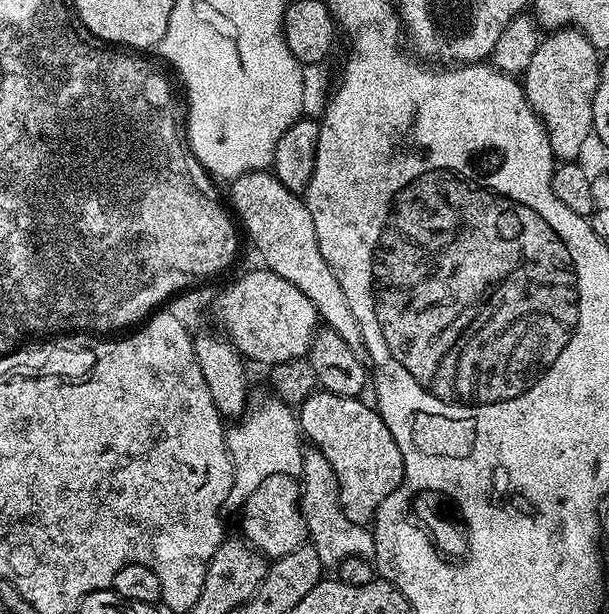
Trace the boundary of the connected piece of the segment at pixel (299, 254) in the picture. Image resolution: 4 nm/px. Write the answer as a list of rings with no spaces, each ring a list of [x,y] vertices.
[[[269,170],[250,171],[247,175],[240,175],[229,187],[233,214],[244,231],[246,226],[259,257],[266,262],[263,263],[265,270],[296,285],[296,289],[300,289],[300,293],[312,301],[319,320],[329,330],[340,333],[348,349],[352,349],[358,359],[365,360],[366,346],[360,325],[356,321],[356,313],[352,313],[352,305],[348,305],[348,297],[344,297],[344,289],[340,289],[336,273],[332,273],[328,261],[324,261],[320,253],[316,229],[312,225],[312,213],[308,213],[305,198],[299,192],[284,189],[284,185],[280,185],[280,181]]]

